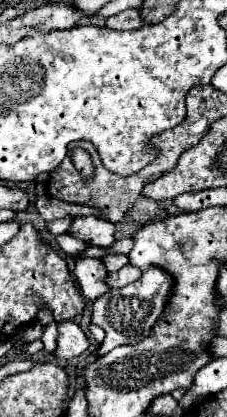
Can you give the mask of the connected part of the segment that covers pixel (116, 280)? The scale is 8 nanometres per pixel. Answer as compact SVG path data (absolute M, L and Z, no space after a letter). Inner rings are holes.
M129 263L129 265L121 267L119 271L109 273L109 277L105 279L105 283L107 283L109 287L125 287L125 285L129 285L129 283L137 281L139 277L141 277L141 271L139 271L139 269L135 269L135 267Z

